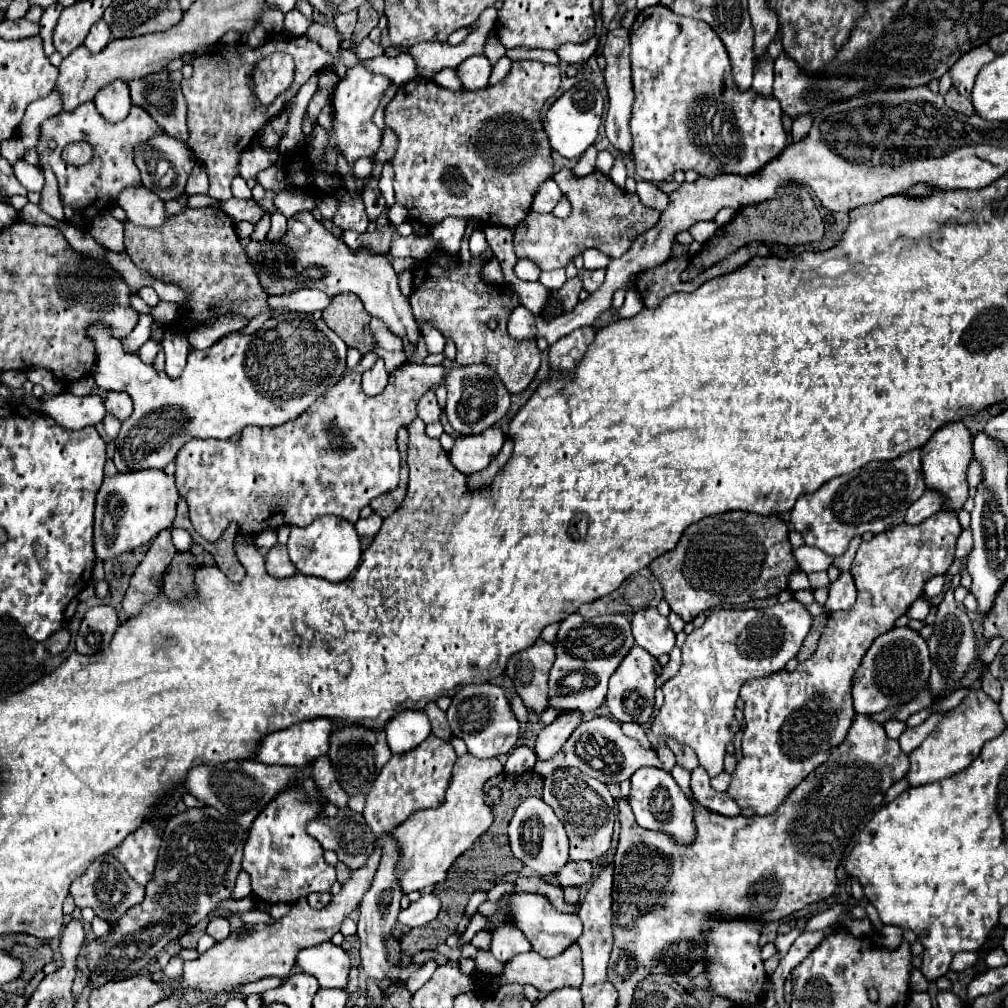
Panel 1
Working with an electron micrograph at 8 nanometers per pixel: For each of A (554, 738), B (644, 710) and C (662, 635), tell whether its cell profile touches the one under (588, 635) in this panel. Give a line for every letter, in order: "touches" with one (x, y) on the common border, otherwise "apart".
A: touches (574, 709)
B: touches (615, 671)
C: touches (631, 631)

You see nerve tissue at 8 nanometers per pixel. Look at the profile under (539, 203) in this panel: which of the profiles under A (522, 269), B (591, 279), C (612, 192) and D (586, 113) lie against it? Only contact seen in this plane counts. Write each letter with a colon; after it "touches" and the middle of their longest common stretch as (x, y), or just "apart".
A: apart
B: apart
C: touches (557, 185)
D: apart

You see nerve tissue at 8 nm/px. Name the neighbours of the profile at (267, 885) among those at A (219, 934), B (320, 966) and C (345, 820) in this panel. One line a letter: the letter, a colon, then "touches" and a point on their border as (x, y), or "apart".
A: apart
B: apart
C: touches (311, 835)

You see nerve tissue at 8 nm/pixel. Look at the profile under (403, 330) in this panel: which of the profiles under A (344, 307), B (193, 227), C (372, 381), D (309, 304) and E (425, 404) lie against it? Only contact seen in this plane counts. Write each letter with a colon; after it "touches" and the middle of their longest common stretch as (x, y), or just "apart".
A: touches (358, 297)
B: touches (255, 272)
C: apart
D: touches (305, 288)
E: apart

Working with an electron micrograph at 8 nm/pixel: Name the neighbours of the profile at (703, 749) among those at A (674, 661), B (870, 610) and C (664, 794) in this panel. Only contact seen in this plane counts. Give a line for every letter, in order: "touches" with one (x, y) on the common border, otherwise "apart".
A: touches (677, 671)
B: touches (758, 677)
C: apart

